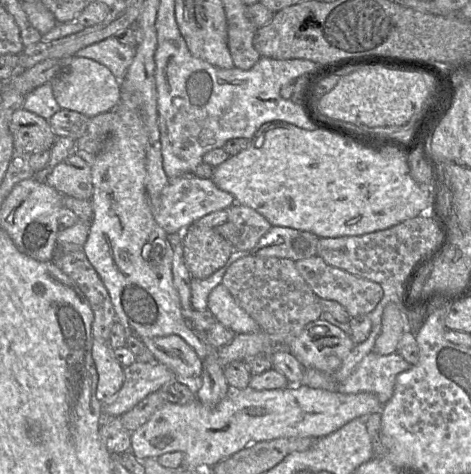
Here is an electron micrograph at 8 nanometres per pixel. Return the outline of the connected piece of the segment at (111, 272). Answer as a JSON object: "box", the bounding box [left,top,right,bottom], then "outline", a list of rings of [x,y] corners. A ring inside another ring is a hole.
{"box":[84,85,207,360],"outline":[[[120,85],[120,100],[117,106],[109,111],[112,113],[112,129],[107,138],[104,147],[102,150],[96,154],[95,161],[91,167],[91,182],[92,182],[92,210],[93,218],[90,224],[89,234],[87,240],[84,243],[84,252],[93,266],[93,268],[98,273],[100,279],[105,285],[111,302],[113,304],[116,321],[123,324],[129,330],[129,334],[135,334],[139,338],[143,337],[160,337],[167,335],[178,335],[183,338],[197,353],[197,355],[203,360],[207,355],[207,349],[205,348],[204,343],[198,337],[197,333],[187,324],[183,313],[182,306],[180,302],[180,297],[173,284],[173,274],[172,274],[172,260],[173,260],[173,250],[171,244],[168,240],[168,234],[163,230],[154,220],[150,204],[148,202],[148,195],[146,191],[146,148],[147,148],[147,134],[143,125],[143,122],[138,114],[137,109],[137,97],[133,92],[124,91]]]}

